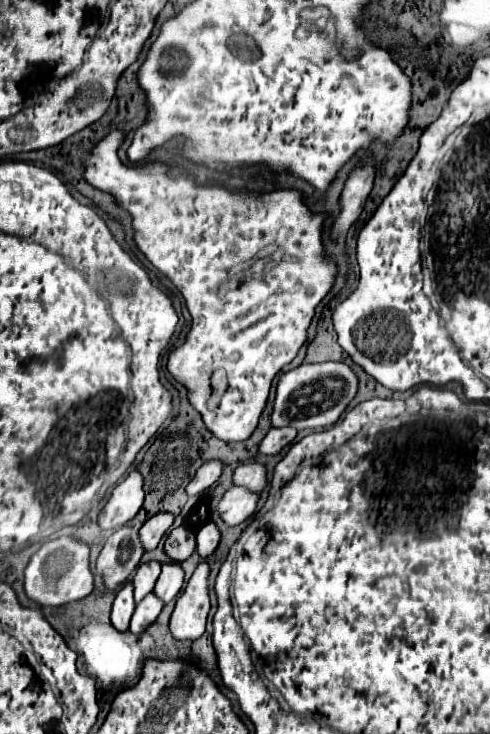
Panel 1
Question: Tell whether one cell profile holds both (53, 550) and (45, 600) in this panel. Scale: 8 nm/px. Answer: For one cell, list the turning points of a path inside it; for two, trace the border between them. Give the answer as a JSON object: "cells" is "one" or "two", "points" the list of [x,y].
{"cells":"one","points":[[52,575]]}

